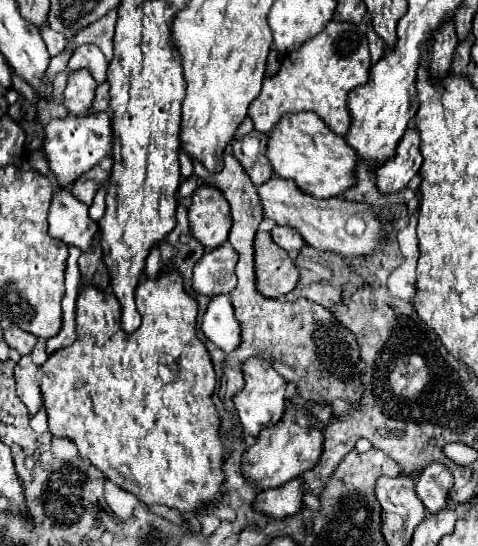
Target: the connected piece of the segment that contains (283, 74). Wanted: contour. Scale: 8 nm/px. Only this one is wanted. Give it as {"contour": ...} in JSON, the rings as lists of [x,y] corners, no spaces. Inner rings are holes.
{"contour":[[[332,21],[324,33],[312,37],[300,49],[284,57],[280,71],[274,77],[264,79],[260,95],[248,109],[248,115],[254,119],[254,129],[270,133],[272,125],[276,125],[284,113],[314,111],[334,133],[346,135],[352,121],[348,111],[348,93],[368,81],[370,65],[372,61],[366,33],[354,23]]]}

